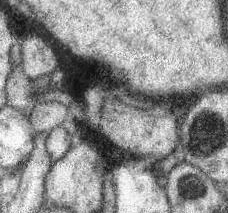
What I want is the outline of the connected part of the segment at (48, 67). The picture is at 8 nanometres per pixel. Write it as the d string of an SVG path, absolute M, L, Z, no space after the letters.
M34 32L19 36L22 69L26 77L33 81L54 73L60 67L60 57L50 42L50 37L45 38L41 33Z

